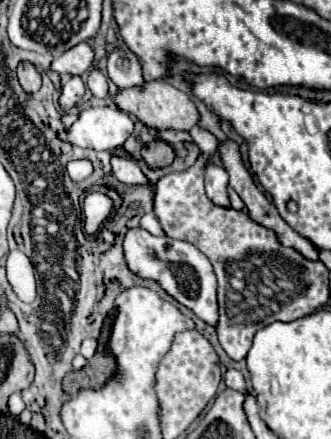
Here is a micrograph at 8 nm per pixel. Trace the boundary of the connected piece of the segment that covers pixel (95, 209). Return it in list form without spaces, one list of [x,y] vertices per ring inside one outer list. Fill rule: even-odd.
[[[88,193],[82,211],[84,211],[84,229],[86,233],[92,235],[110,217],[112,201],[104,193]]]

